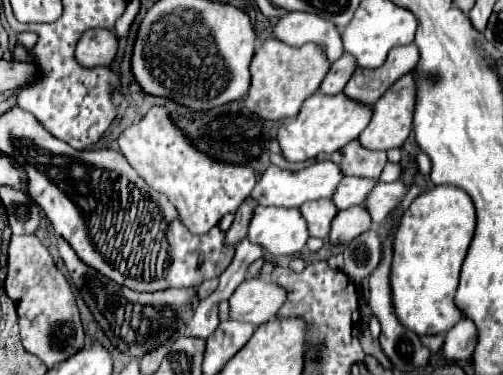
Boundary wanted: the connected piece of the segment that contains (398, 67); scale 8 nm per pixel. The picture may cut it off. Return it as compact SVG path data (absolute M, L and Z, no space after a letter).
M414 44L398 46L396 50L392 50L392 54L388 54L386 62L380 68L356 70L346 84L344 94L362 106L372 106L396 80L412 72L418 60L420 54Z

